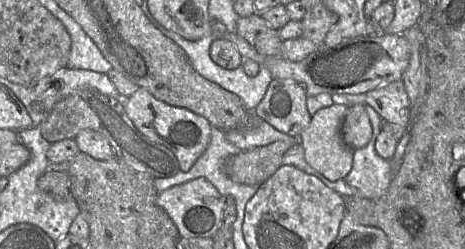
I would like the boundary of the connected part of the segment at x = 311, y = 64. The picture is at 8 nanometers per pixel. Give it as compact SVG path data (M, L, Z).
M228 32L223 38L235 45L243 59L250 59L256 61L260 66L265 66L273 78L296 81L303 86L308 96L322 93L330 95L367 93L382 85L399 81L410 58L407 40L402 35L388 33L376 37L347 38L333 46L321 45L299 62L292 62L283 57L263 56L237 32Z

